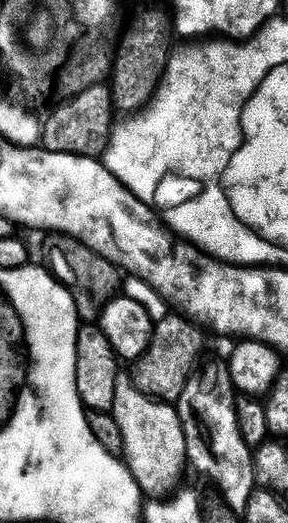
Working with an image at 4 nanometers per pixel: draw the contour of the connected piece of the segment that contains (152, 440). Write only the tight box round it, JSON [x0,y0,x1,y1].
[111,372,189,500]

